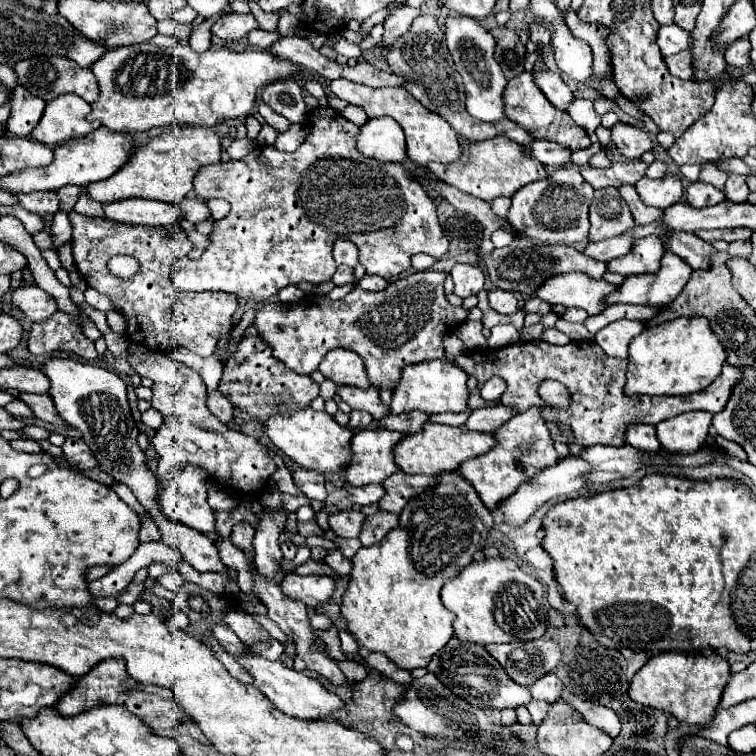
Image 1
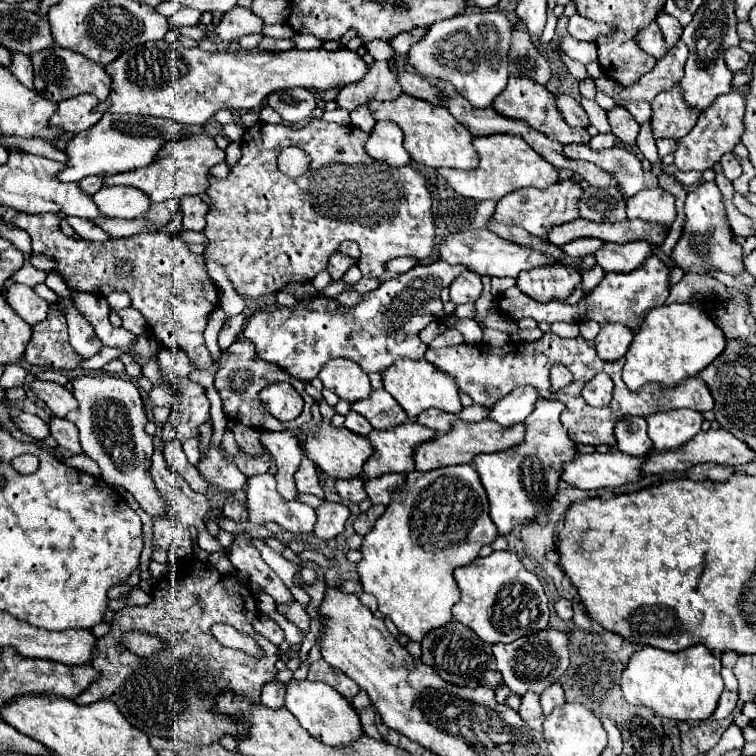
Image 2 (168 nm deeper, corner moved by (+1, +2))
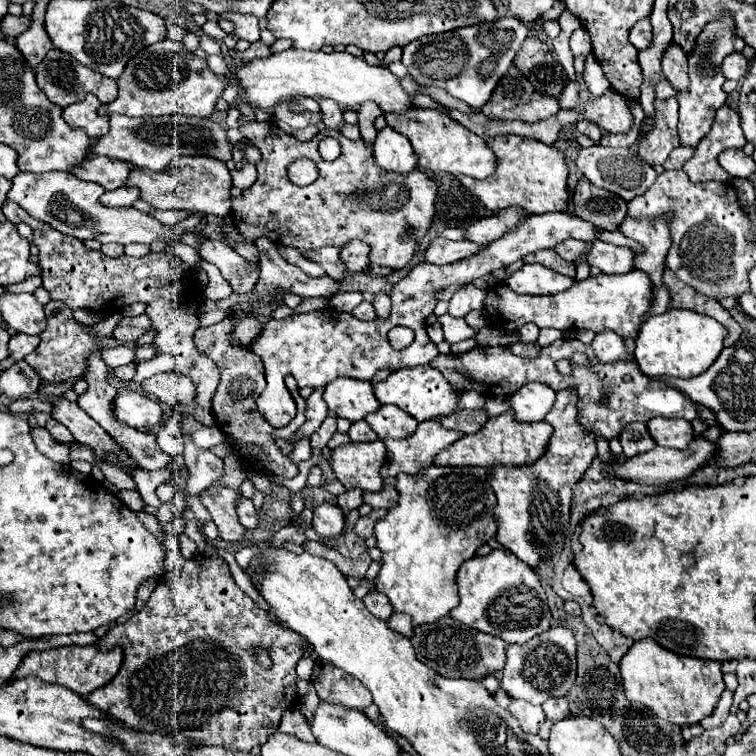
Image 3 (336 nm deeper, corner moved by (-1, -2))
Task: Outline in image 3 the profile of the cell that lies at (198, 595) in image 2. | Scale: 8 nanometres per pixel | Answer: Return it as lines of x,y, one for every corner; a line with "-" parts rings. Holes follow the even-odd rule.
165,533
165,541
164,568
166,565
167,571
164,569
164,575
145,606
127,622
111,626
95,644
101,652
109,652
109,648
115,646
123,648
123,664
109,684
87,696
87,702
137,732
159,732
163,736
183,734
193,746
215,744
227,750
251,752
277,730
281,714
291,706
297,706
295,666
303,656
301,650
307,646
307,640
297,632
271,622
267,612
257,608
257,604
235,584
227,564
207,556
199,556
199,560
186,559
176,536
-
257,646
269,650
273,660
269,670
257,664
253,656
253,648

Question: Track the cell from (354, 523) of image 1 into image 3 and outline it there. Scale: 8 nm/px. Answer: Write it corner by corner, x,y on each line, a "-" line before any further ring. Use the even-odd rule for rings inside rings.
329,502
317,504
313,514
313,526
315,526
315,532
325,540
339,538
345,526
345,514
339,506
333,506

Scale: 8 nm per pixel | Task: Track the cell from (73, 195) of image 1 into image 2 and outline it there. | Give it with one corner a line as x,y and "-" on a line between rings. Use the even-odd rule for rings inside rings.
87,176
87,178
83,178
79,184
81,184
81,188
83,188
89,196
93,196
93,194
103,186
103,176

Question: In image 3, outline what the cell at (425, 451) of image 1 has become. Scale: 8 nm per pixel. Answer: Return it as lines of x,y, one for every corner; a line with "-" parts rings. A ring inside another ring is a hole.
511,412
489,418
483,428
471,436
463,436
457,442
449,444
443,452
439,452
433,460
435,466
523,466
535,462
547,448
547,440
551,436
551,426
547,422
535,424
515,424
511,420

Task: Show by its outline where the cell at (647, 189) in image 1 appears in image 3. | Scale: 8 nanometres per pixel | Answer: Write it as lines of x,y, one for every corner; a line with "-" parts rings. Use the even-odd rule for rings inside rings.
661,214
657,218
633,218
627,216
621,224
621,232
627,238
637,240
645,252
635,256
635,268
643,270
649,274
653,280
653,286
661,286
661,274
665,268
665,256
671,246
671,234
669,234
669,224
671,224
669,214

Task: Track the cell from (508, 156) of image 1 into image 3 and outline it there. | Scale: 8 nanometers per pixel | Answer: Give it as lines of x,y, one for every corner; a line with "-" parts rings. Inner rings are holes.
507,134
507,136
495,136
493,140
487,140
487,146
493,150
497,158
495,174
487,180
473,180
469,176
455,174
455,178
471,190
485,208
497,212
509,206
519,206
527,210
529,214
545,214
545,212
565,212
569,202
567,192
567,166
563,160
563,154
555,146
547,146
539,140

